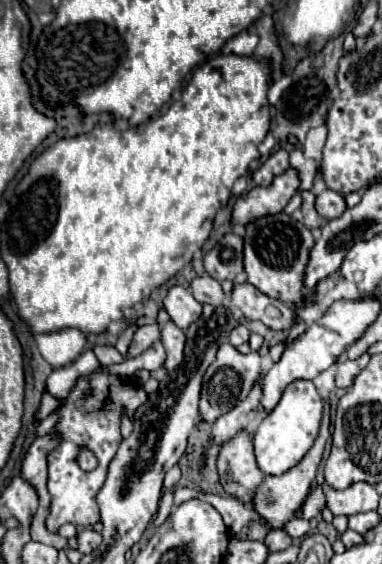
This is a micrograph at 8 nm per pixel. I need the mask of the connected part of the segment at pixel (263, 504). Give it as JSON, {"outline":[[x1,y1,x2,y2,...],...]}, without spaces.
{"outline":[[324,403,324,417,322,417,322,425,320,425,320,435,316,437,312,449,304,455,304,459,294,465,292,469,288,469,286,473,282,475,268,475,260,487,256,487,256,495,252,497,252,503,254,503,254,511,266,521,266,525,270,529,282,529,294,515,296,511,300,511,300,503,304,503,304,499,308,497,308,491,312,489,314,485,314,477,316,477,316,469,318,469,318,463,322,459,322,453,324,453,324,445,326,445,326,439,330,437,330,431,328,431,328,425,330,425,330,405]]}

